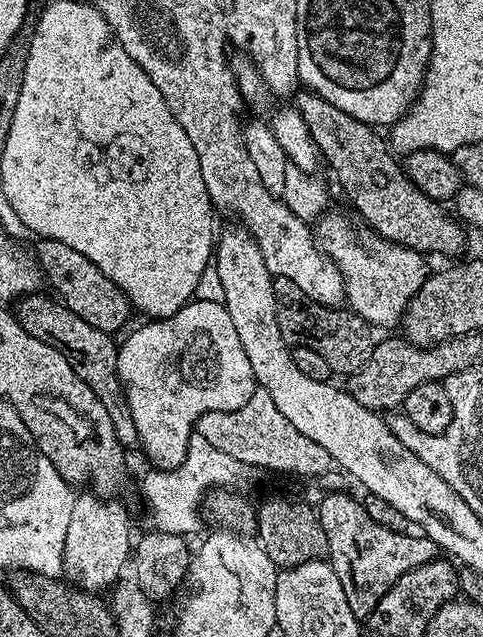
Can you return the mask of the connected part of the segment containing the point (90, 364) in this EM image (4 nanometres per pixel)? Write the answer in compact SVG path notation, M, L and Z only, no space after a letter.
M34 292L27 297L21 297L18 301L18 316L22 327L34 335L34 339L42 339L50 347L62 351L74 367L74 375L98 395L98 403L106 407L110 414L110 423L114 423L114 433L118 435L120 444L125 447L135 446L138 438L134 427L134 415L130 415L130 403L124 394L124 386L118 375L118 355L116 354L118 345L114 340L113 334L98 331L98 327L90 327L86 319L81 319L66 307L64 302L55 296L42 297L41 292Z

